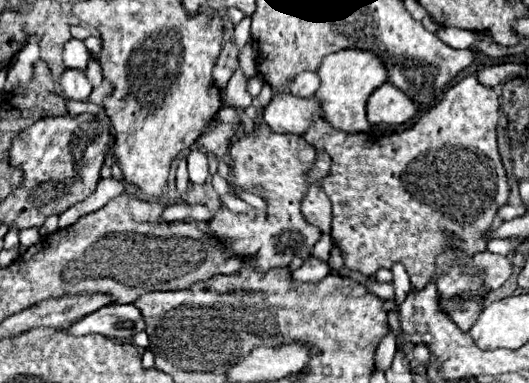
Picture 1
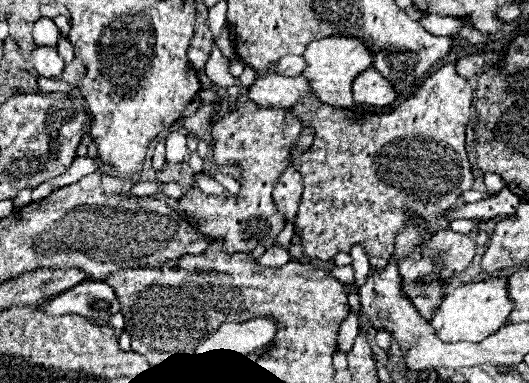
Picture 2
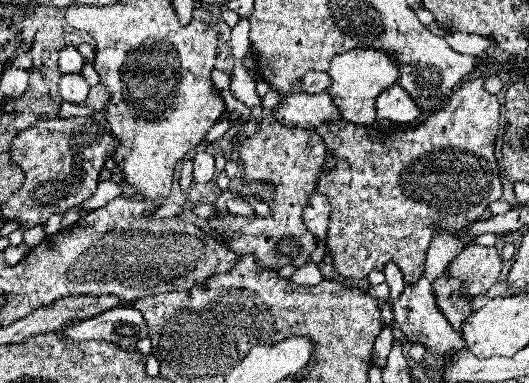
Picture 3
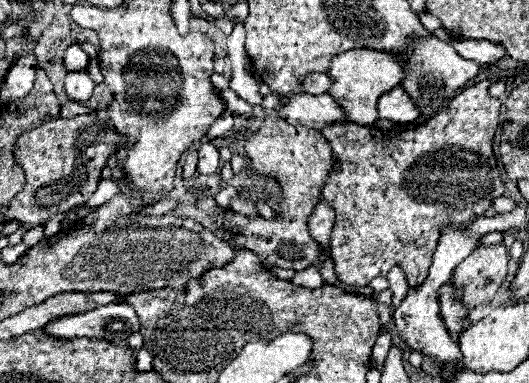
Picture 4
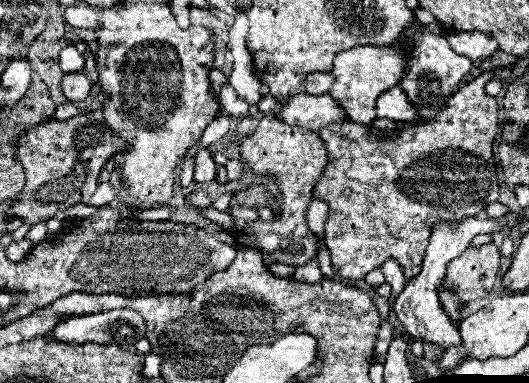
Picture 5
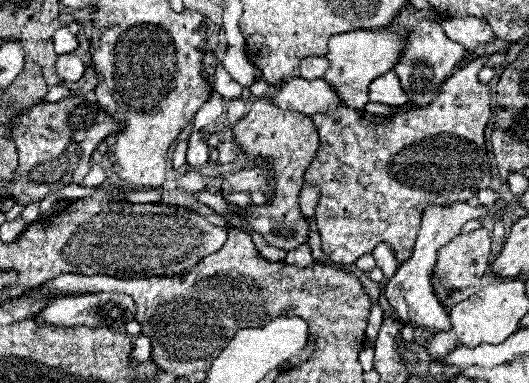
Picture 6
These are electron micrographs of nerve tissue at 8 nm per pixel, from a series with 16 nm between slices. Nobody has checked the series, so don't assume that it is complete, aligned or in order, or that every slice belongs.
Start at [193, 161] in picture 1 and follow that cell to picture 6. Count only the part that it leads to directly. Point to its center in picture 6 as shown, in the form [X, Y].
[198, 153]

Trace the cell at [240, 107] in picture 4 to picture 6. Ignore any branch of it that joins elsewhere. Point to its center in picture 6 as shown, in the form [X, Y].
[224, 83]

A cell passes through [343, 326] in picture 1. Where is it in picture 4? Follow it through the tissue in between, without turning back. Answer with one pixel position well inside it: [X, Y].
[194, 333]

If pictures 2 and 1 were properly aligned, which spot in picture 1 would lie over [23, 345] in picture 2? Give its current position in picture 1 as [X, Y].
[40, 364]

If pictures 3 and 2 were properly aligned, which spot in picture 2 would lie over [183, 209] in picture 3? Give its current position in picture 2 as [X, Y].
[155, 188]

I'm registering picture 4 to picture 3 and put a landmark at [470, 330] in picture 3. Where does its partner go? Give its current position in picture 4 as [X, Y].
[468, 343]

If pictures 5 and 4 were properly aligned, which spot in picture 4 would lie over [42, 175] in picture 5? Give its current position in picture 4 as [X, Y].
[43, 177]

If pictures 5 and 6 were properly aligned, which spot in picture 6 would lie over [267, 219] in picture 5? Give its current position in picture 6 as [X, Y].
[259, 203]

